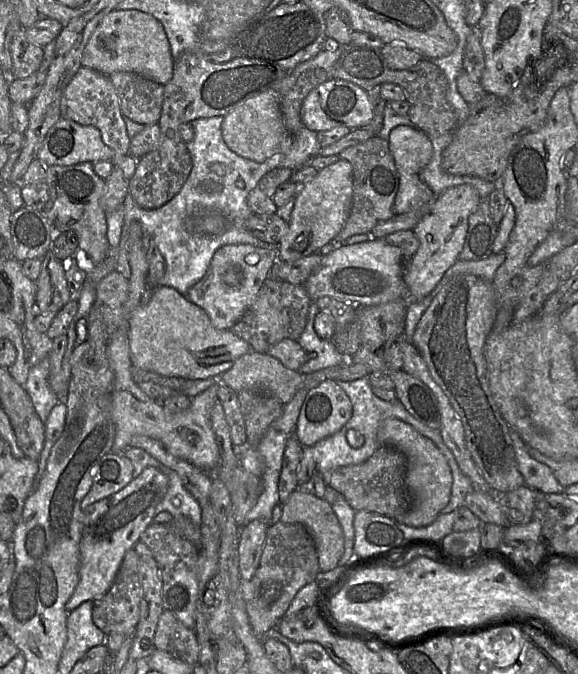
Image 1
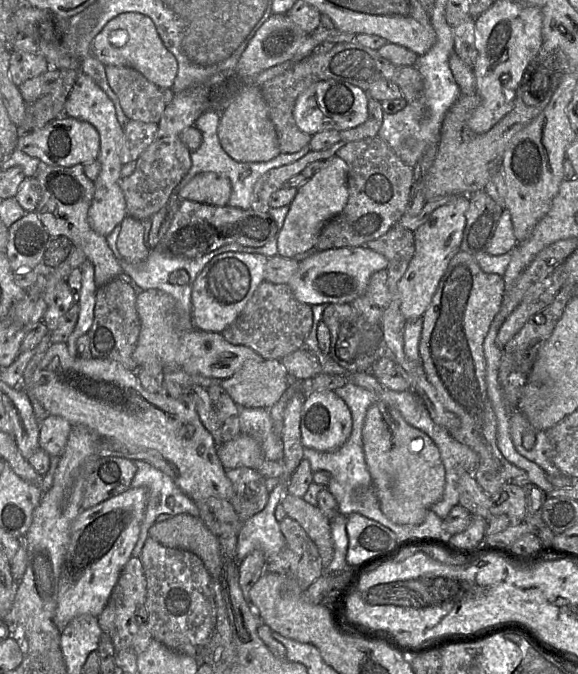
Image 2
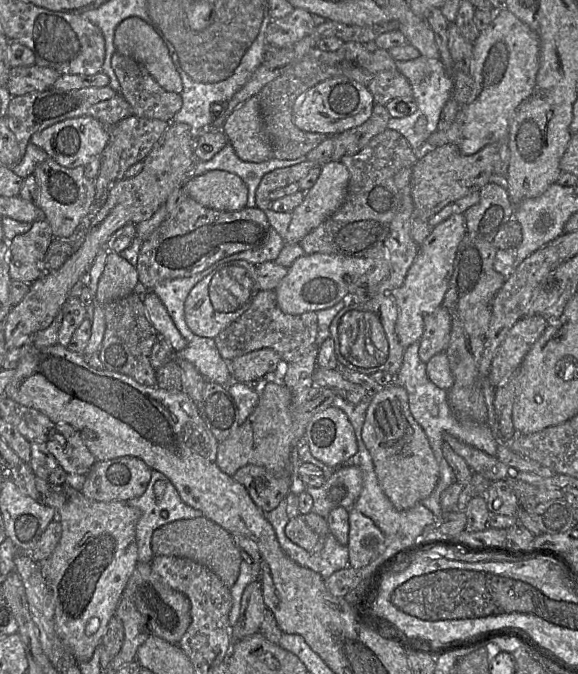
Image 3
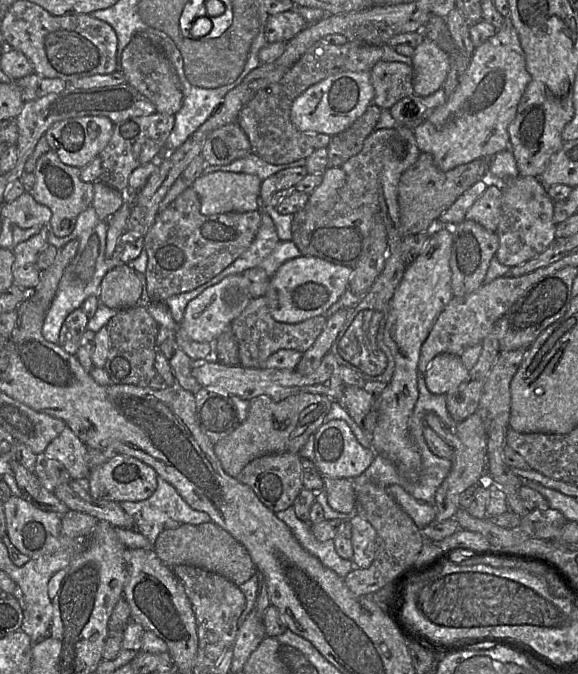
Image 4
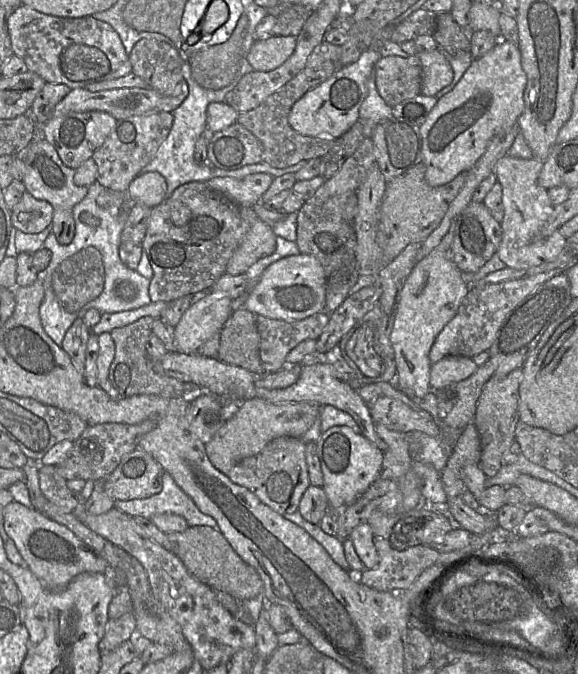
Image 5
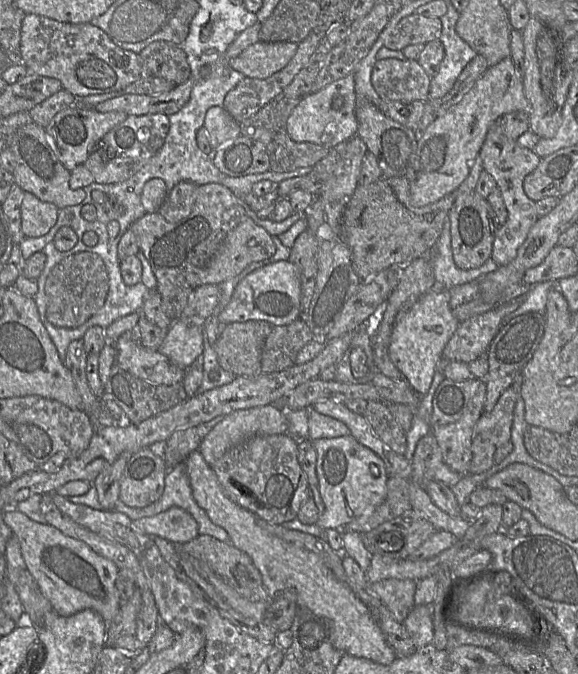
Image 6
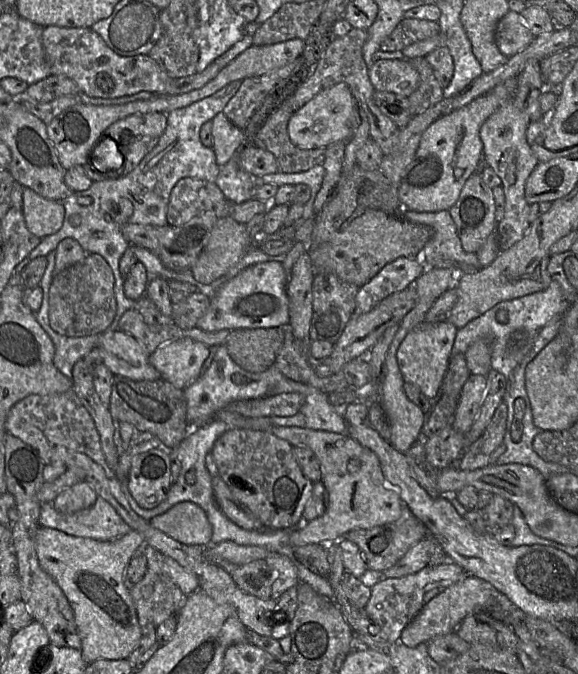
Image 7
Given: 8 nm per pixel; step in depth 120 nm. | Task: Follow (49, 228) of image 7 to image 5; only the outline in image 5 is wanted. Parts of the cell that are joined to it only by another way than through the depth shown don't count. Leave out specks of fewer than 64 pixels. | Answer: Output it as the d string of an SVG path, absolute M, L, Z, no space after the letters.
M25 191L11 212L12 225L27 234L42 232L53 220L53 207Z

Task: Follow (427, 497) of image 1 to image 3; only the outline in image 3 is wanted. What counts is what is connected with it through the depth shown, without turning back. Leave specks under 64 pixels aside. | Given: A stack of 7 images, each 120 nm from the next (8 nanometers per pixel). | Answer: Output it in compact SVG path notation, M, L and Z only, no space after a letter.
M392 383L373 395L362 439L371 454L379 485L397 510L408 510L433 492L439 480L439 465L423 429L411 415L404 387Z

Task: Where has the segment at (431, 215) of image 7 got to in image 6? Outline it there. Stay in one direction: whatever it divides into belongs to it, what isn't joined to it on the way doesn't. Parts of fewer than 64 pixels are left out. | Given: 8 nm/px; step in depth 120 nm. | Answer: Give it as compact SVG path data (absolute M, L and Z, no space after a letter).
M448 217L444 222L439 239L430 251L430 259L436 283L441 289L451 289L467 282L477 281L499 267L492 258L489 258L478 268L468 270L459 268L453 259L451 224Z

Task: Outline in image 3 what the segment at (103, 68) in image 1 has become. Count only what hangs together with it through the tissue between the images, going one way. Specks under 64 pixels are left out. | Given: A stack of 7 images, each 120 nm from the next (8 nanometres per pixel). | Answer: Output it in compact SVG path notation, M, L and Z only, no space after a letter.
M131 16L124 19L114 32L116 52L131 57L143 65L155 81L166 91L180 94L183 84L180 74L171 58L169 50L155 29L143 19Z

